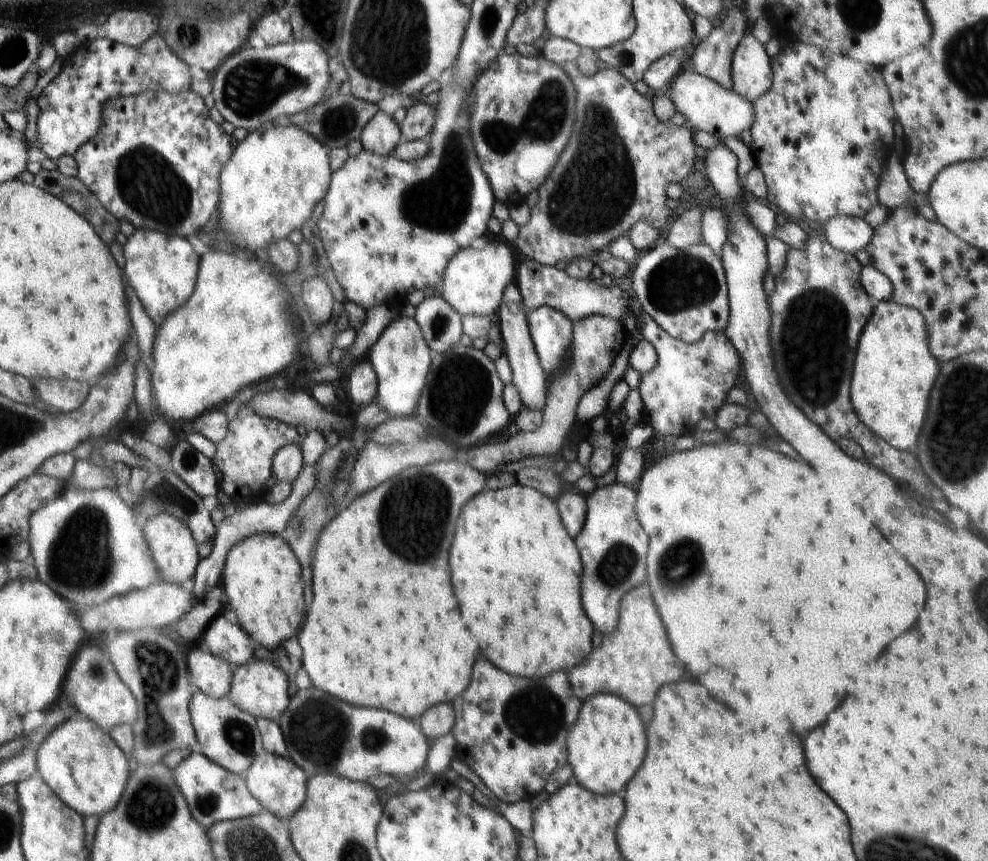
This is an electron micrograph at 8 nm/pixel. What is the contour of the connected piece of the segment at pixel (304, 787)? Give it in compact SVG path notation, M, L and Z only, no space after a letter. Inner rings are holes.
M262 750L252 760L252 764L244 777L248 790L262 804L263 808L285 821L292 817L306 800L308 790L307 773L290 758L285 759L274 753Z

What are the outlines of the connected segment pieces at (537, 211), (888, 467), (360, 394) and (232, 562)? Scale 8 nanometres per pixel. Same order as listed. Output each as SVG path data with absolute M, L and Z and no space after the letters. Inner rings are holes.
M566 61L562 68L576 87L576 120L567 147L552 167L548 180L537 188L539 200L531 208L528 224L519 228L514 241L522 256L550 266L562 260L590 260L594 253L626 235L640 221L651 224L662 236L664 224L675 212L666 205L666 186L685 180L693 167L694 132L688 126L671 126L658 120L653 114L652 90L645 95L638 93L619 70L608 66L593 77L584 76L575 61Z
M808 227L808 244L805 249L789 247L787 263L784 270L774 277L775 288L767 296L771 312L771 327L769 340L772 340L772 358L776 376L786 396L811 420L820 430L827 434L835 443L842 437L854 439L864 451L868 464L876 466L878 470L886 472L894 481L906 482L914 486L914 491L922 492L928 498L934 492L932 482L924 476L918 458L910 452L898 452L884 439L872 433L856 416L850 402L850 383L854 354L859 343L860 333L872 314L873 306L868 295L861 287L859 272L863 267L852 253L833 249L828 244L820 227Z
M367 358L356 361L348 373L348 390L352 400L360 407L377 398L377 374Z
M256 533L237 542L229 550L220 578L229 601L225 609L236 613L238 624L258 645L278 652L285 640L300 632L298 620L303 620L306 610L301 568L281 536Z

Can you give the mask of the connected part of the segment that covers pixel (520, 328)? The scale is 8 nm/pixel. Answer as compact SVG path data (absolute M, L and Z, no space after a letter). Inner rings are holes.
M516 282L504 289L503 299L495 315L499 319L501 339L504 342L506 356L512 368L514 386L519 392L522 404L530 409L543 410L548 396L548 376L542 370L527 323L528 310Z

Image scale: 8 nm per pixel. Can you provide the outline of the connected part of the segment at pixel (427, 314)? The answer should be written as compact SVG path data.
M439 293L436 297L426 297L412 314L431 351L442 354L459 343L463 335L462 317Z

